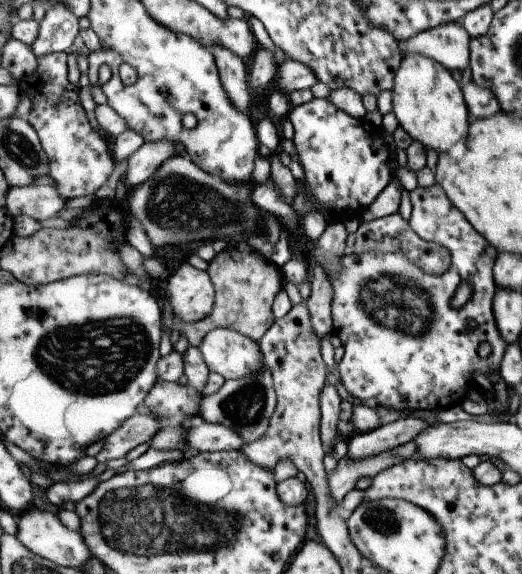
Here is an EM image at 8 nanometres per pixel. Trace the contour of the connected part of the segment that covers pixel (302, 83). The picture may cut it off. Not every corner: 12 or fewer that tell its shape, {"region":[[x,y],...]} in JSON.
{"region":[[287,59],[270,88],[289,94],[319,79],[310,66]]}

